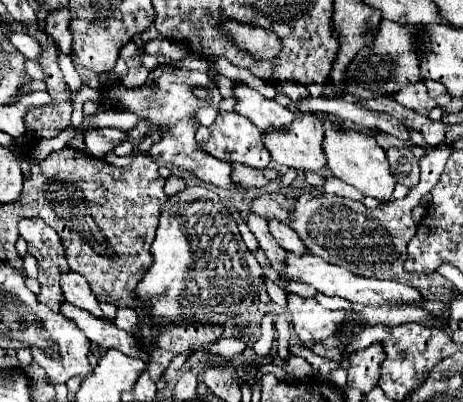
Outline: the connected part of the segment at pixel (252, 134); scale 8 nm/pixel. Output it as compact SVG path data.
M219 113L213 125L197 127L195 139L197 139L197 145L205 153L213 155L215 159L227 161L227 163L243 163L243 165L249 165L255 169L265 169L271 161L271 155L263 145L263 133L249 119L241 117L239 113Z

